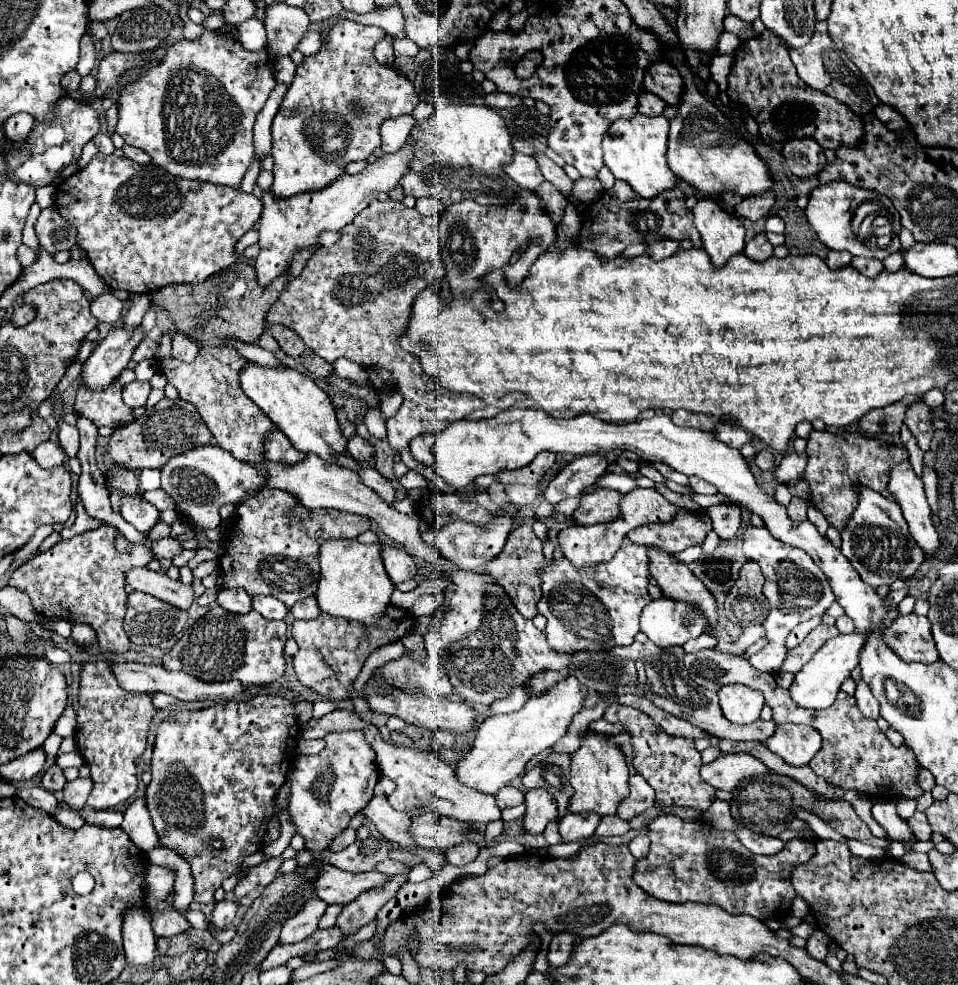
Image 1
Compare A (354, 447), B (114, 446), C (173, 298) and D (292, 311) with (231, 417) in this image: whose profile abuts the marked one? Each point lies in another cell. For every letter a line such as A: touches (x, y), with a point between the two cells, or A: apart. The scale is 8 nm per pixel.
A: apart
B: touches (199, 416)
C: touches (212, 345)
D: apart

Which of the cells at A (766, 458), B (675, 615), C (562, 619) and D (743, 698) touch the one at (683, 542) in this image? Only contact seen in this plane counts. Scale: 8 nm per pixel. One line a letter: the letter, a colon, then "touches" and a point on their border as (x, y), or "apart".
A: apart
B: apart
C: touches (635, 543)
D: apart

